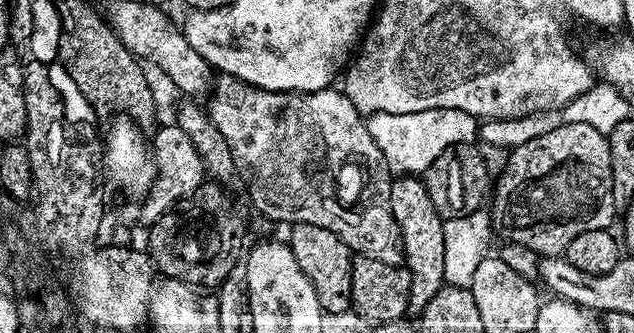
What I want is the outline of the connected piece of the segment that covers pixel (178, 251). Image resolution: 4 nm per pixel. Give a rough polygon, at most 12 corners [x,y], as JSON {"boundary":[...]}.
{"boundary":[[215,181],[151,224],[165,279],[219,288],[242,259],[244,223]]}

